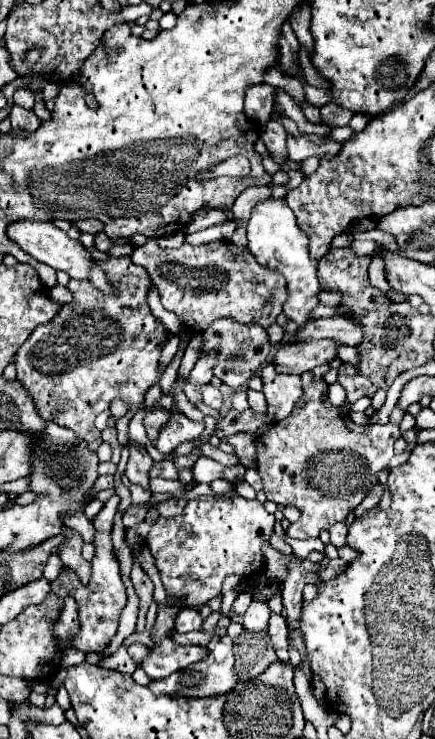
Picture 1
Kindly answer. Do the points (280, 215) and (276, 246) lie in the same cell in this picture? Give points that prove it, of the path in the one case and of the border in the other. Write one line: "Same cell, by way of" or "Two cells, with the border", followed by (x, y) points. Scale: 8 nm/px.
Same cell, by way of (279, 231)

